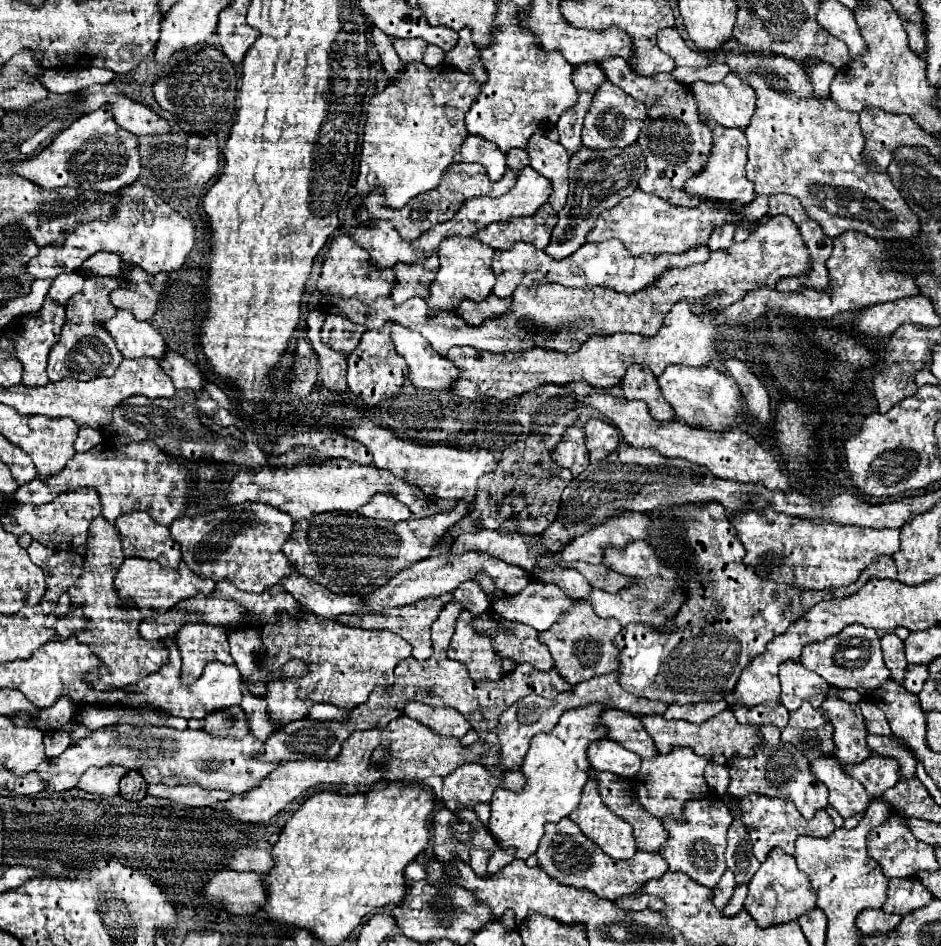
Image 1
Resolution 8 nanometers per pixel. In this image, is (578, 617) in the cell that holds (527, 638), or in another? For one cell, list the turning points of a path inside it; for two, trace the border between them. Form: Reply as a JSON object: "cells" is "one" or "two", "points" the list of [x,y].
{"cells":"two","points":[[539,632],[540,641],[543,644],[545,644],[545,646],[548,646],[549,652],[552,654],[554,660],[554,667]]}

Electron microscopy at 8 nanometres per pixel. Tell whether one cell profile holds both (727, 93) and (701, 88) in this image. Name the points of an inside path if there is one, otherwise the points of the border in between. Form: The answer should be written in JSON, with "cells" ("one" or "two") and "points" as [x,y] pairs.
{"cells":"one","points":[[714,93]]}

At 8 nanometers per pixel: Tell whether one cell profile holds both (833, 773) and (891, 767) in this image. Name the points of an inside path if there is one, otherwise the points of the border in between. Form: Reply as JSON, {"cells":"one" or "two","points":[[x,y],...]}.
{"cells":"two","points":[[840,763],[843,772],[847,776],[852,776],[859,780],[872,799]]}

